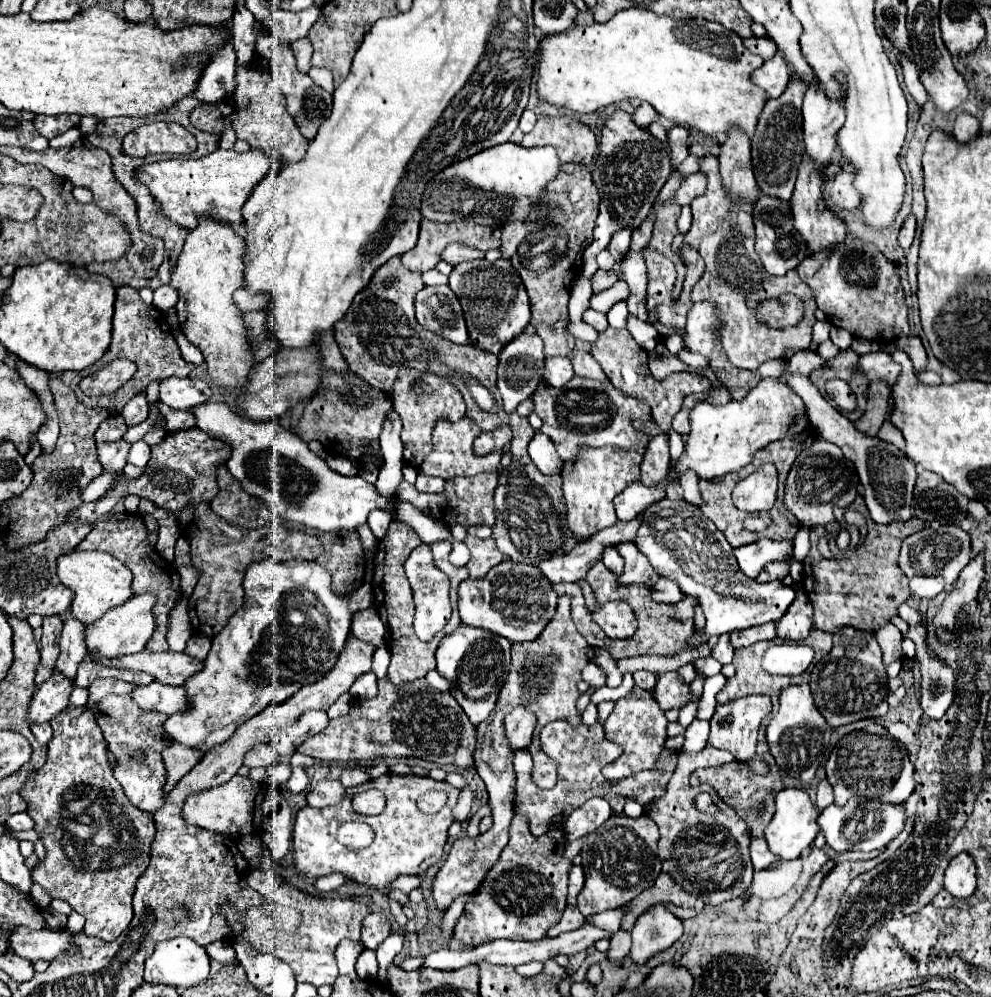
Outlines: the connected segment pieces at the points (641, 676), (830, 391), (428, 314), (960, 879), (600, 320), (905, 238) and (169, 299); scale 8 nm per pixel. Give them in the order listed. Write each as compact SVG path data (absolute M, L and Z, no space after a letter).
M637 671L637 673L633 673L633 679L635 679L635 685L645 691L653 691L655 681L657 681L657 677L651 671Z
M831 379L827 383L827 395L831 397L831 401L841 409L841 411L853 411L855 409L855 395L851 393L849 385L841 379Z
M449 285L423 287L415 297L415 311L423 329L437 333L451 343L471 345L463 309Z
M967 853L957 855L949 861L945 871L943 889L955 899L967 899L975 891L975 863Z
M587 309L585 313L583 313L583 323L587 323L587 325L591 325L591 327L595 327L595 329L605 329L605 327L609 327L609 323L607 323L607 315L603 315L603 313L595 313L593 309Z
M909 215L907 221L905 221L903 227L901 227L901 233L899 233L899 245L901 245L903 249L909 249L909 247L911 247L913 237L915 237L915 229L917 229L917 221L915 221L913 215Z
M161 285L153 291L153 307L161 311L169 311L175 305L175 301L177 301L177 293L169 285Z

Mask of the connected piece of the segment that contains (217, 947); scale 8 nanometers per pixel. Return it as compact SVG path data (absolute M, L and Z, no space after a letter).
M225 939L207 945L207 955L209 955L211 959L221 961L221 963L231 963L231 961L235 961L235 951L233 951L231 943L225 941Z

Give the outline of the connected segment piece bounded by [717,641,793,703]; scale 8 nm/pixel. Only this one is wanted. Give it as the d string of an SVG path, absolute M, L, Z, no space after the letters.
M759 641L735 651L735 675L727 679L727 685L717 693L717 703L729 703L745 695L769 695L771 701L777 703L781 689L791 685L793 677L771 675L761 669L761 657L771 645L773 641Z

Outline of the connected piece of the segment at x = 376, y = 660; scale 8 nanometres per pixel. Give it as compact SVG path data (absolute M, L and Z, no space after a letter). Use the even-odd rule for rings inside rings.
M381 645L381 647L375 649L375 655L373 655L373 673L375 673L379 679L383 679L383 677L387 675L389 659L391 659L391 655L389 655L389 649L387 649L385 645Z

